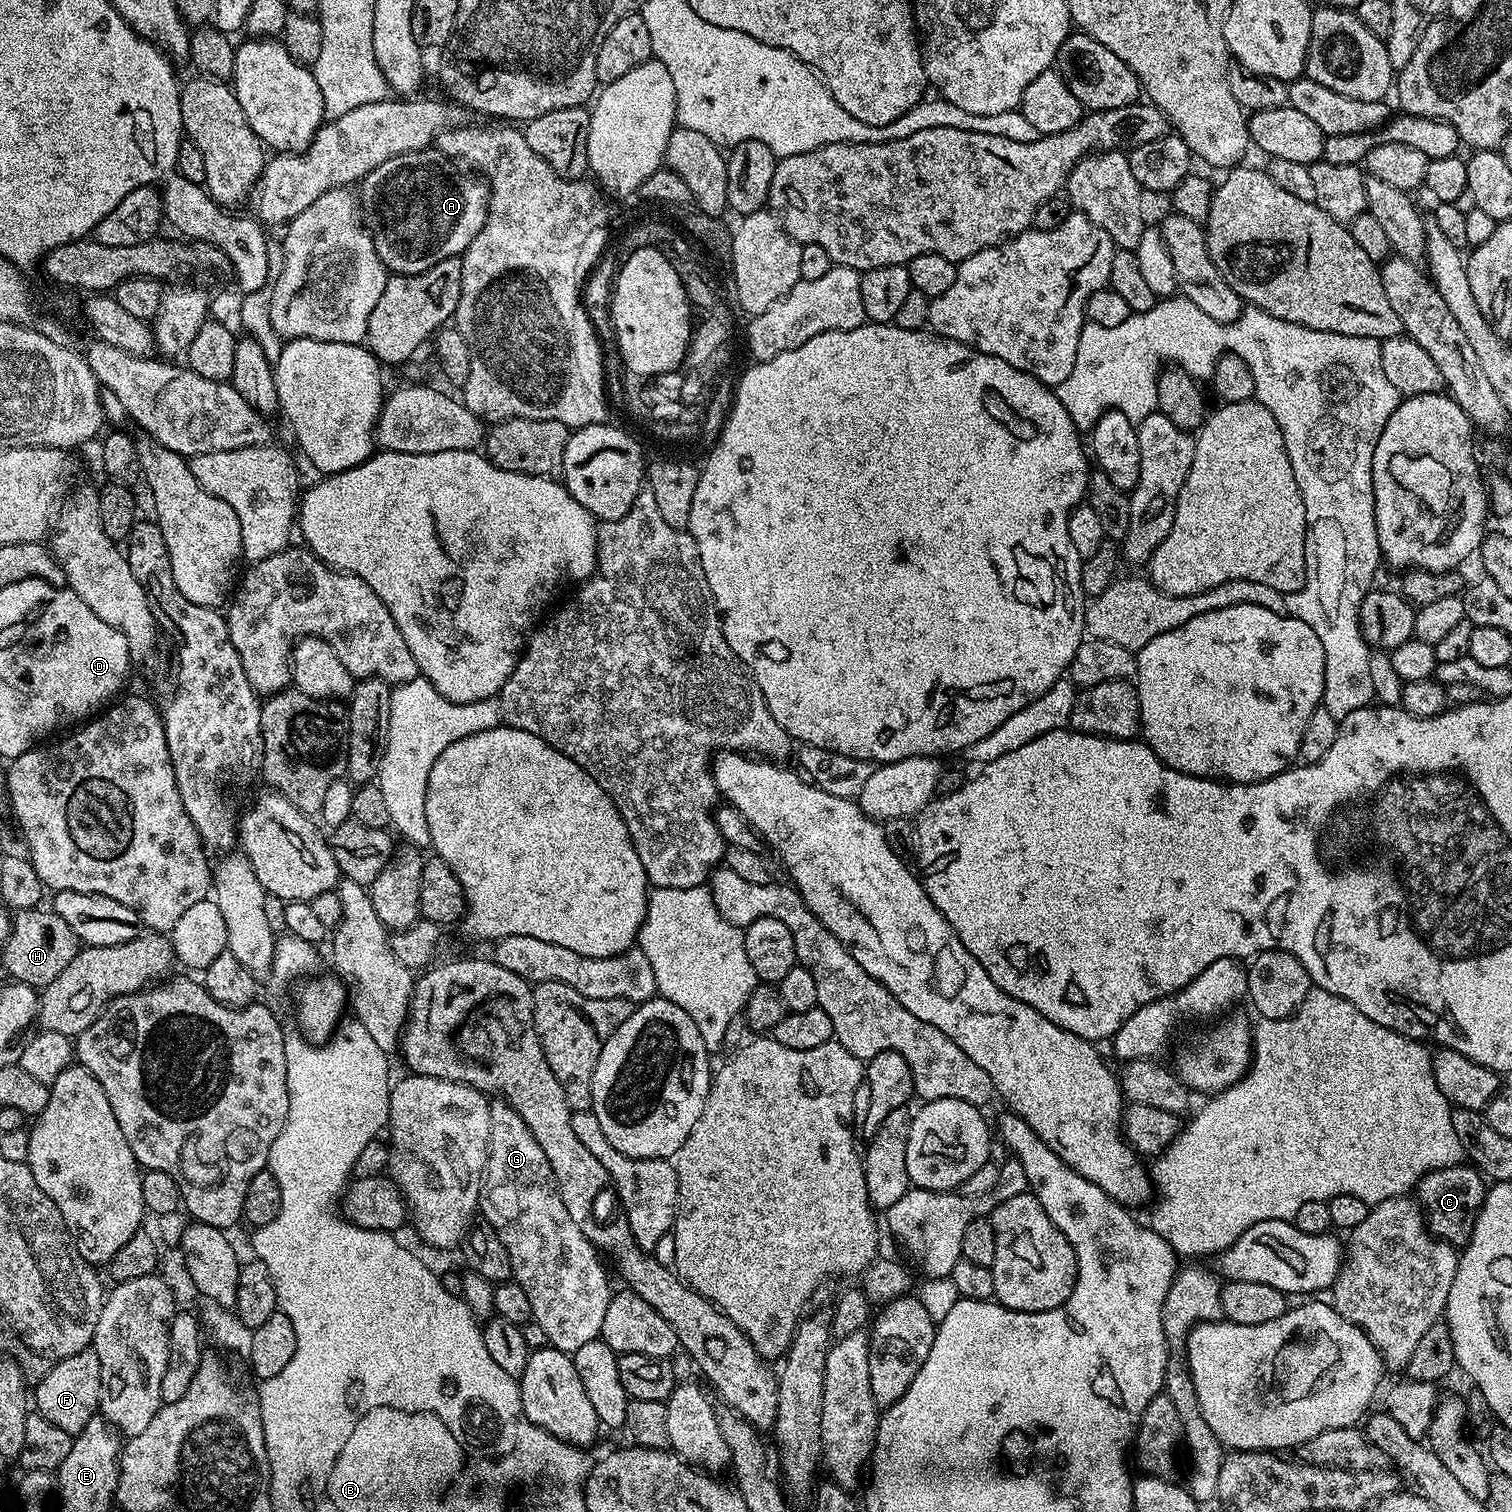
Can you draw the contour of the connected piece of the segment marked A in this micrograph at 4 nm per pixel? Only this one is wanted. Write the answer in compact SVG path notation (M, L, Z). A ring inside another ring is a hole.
M432 151L407 152L405 156L382 162L382 166L370 170L370 174L366 174L358 184L358 200L363 211L364 208L368 211L369 218L376 220L380 212L384 212L384 220L370 224L372 241L384 267L397 276L425 272L438 262L459 257L467 250L474 234L482 230L488 217L490 189L487 183L479 175L459 172L442 153Z

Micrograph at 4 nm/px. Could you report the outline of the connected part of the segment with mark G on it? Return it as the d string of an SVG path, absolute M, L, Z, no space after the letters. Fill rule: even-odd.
M507 1102L489 1103L490 1142L488 1143L488 1167L480 1185L479 1211L483 1219L502 1238L502 1246L510 1254L512 1275L515 1283L526 1290L530 1298L532 1320L546 1330L549 1345L559 1352L573 1353L578 1346L597 1339L602 1330L602 1318L606 1318L606 1306L612 1301L614 1288L608 1285L605 1261L595 1244L584 1235L584 1231L570 1218L566 1206L562 1206L560 1191L552 1176L550 1162L542 1154L542 1146L534 1138L530 1126Z

